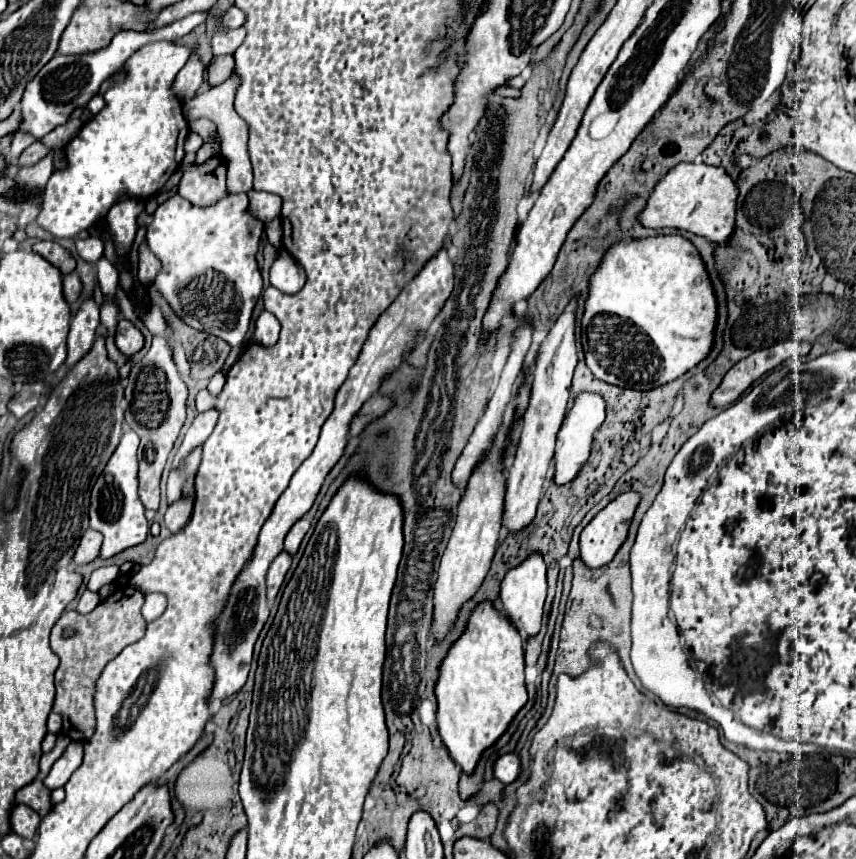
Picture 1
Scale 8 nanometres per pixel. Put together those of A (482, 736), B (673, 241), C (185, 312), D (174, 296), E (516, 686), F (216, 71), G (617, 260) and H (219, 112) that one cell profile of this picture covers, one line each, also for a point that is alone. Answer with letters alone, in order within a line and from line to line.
A E
B G
C D
F
H

